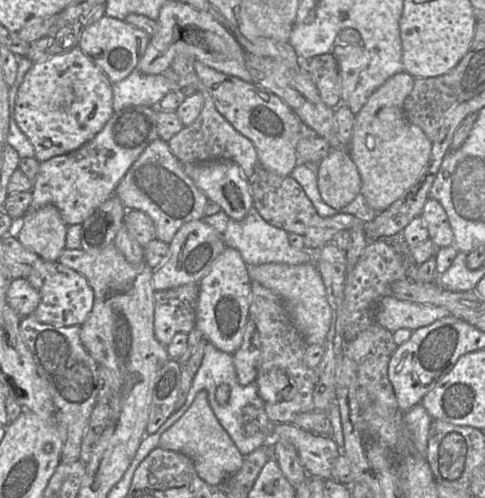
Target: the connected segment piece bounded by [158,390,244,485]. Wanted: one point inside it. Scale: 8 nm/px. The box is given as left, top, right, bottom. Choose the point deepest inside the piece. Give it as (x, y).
(197, 433)

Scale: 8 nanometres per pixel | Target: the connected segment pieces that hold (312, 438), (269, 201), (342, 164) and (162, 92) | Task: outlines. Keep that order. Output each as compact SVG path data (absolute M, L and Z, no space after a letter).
M292 423L273 424L270 439L290 442L306 473L322 479L331 478L333 461L341 454L340 447L331 436L312 434Z
M258 166L248 177L253 208L270 225L283 229L288 233L296 233L304 238L305 248L310 252L318 252L325 244L332 241L342 230L353 228L364 229L366 222L345 213L331 217L320 216L303 187L291 176L280 176Z
M333 149L317 165L318 188L323 201L339 209L361 193L358 168L347 149Z
M135 69L112 85L113 111L130 106L156 107L169 91L170 85L163 74L147 75Z

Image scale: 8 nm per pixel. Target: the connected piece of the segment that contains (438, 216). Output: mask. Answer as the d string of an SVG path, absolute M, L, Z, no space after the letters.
M428 199L420 217L425 221L429 239L438 247L453 245L453 231L447 213L443 206L435 199Z

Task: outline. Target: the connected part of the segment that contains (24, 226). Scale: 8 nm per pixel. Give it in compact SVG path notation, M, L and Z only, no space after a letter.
M52 204L45 205L38 210L28 212L22 219L13 222L13 233L19 242L32 250L41 259L57 261L66 248L66 232L68 225L63 221L59 210Z

